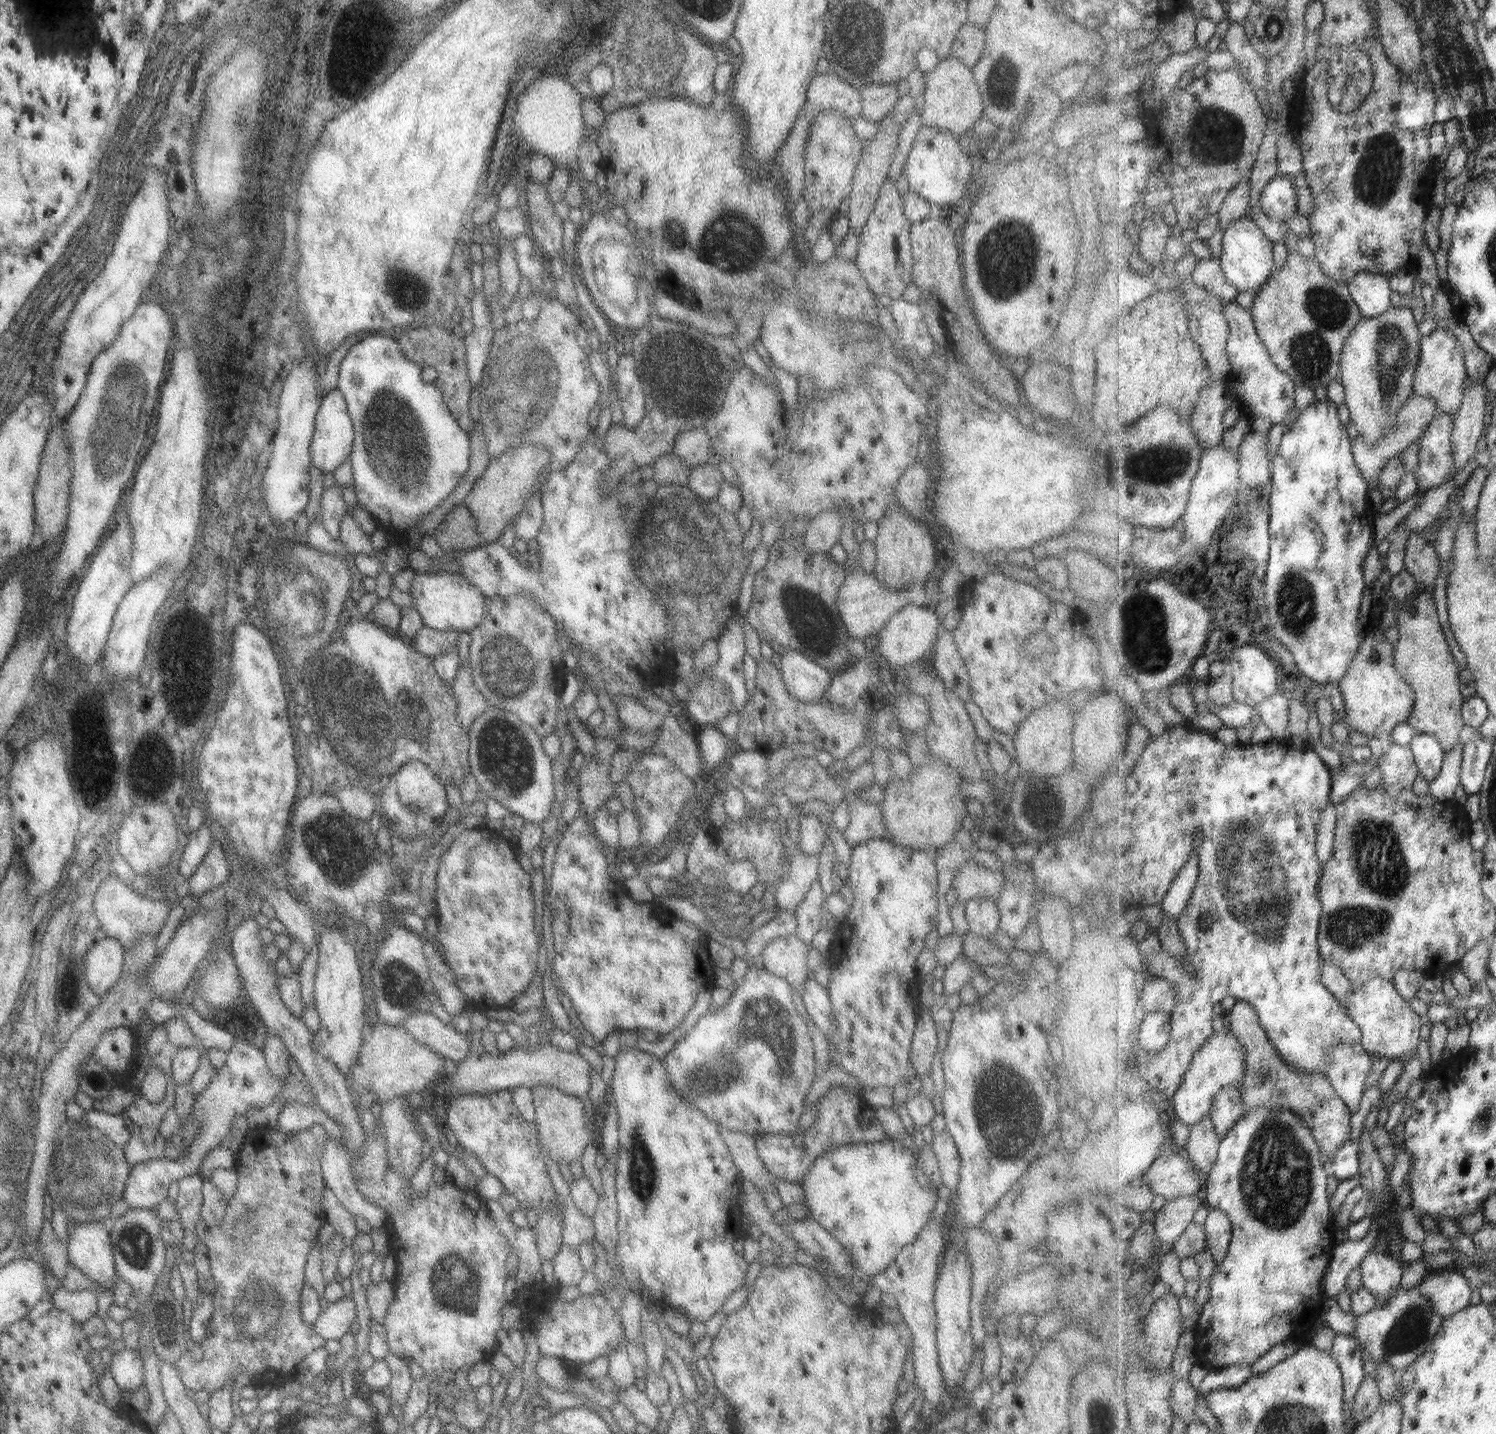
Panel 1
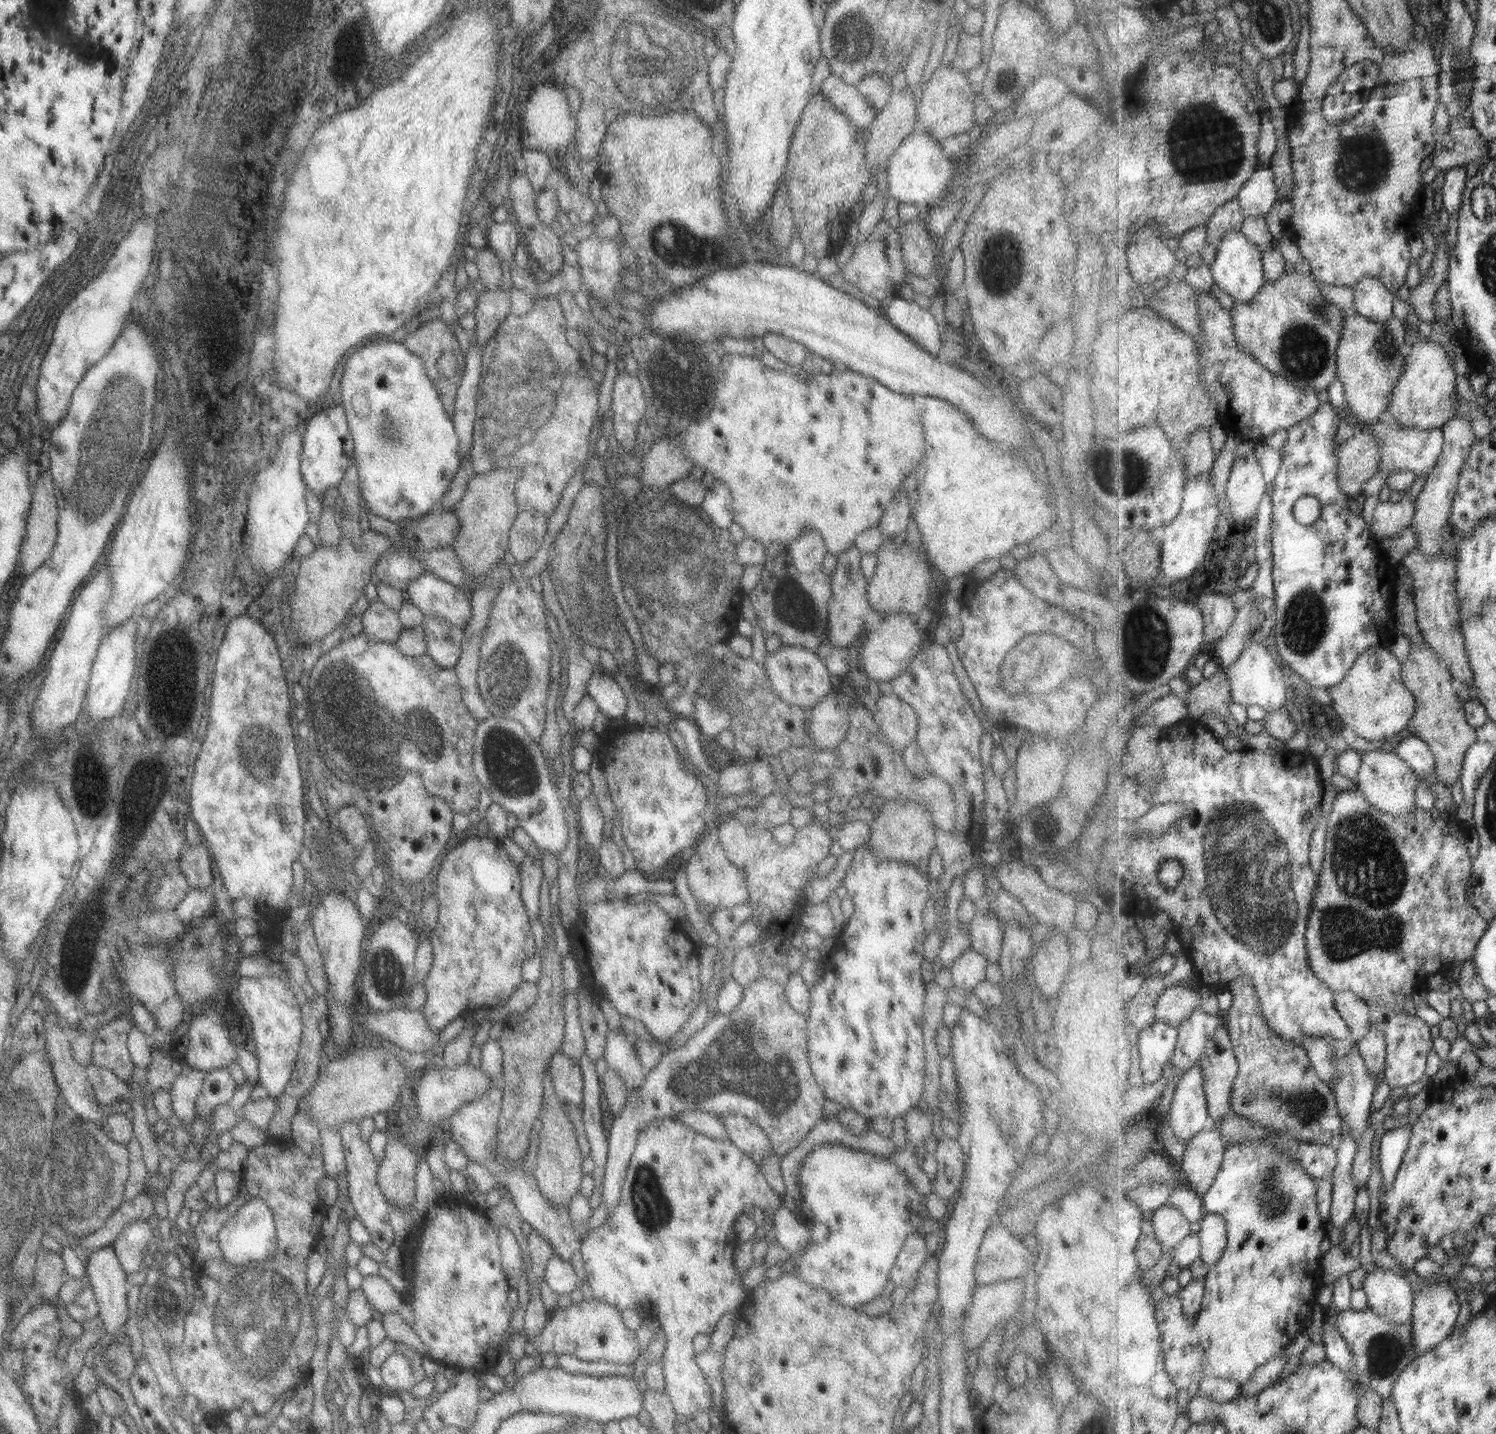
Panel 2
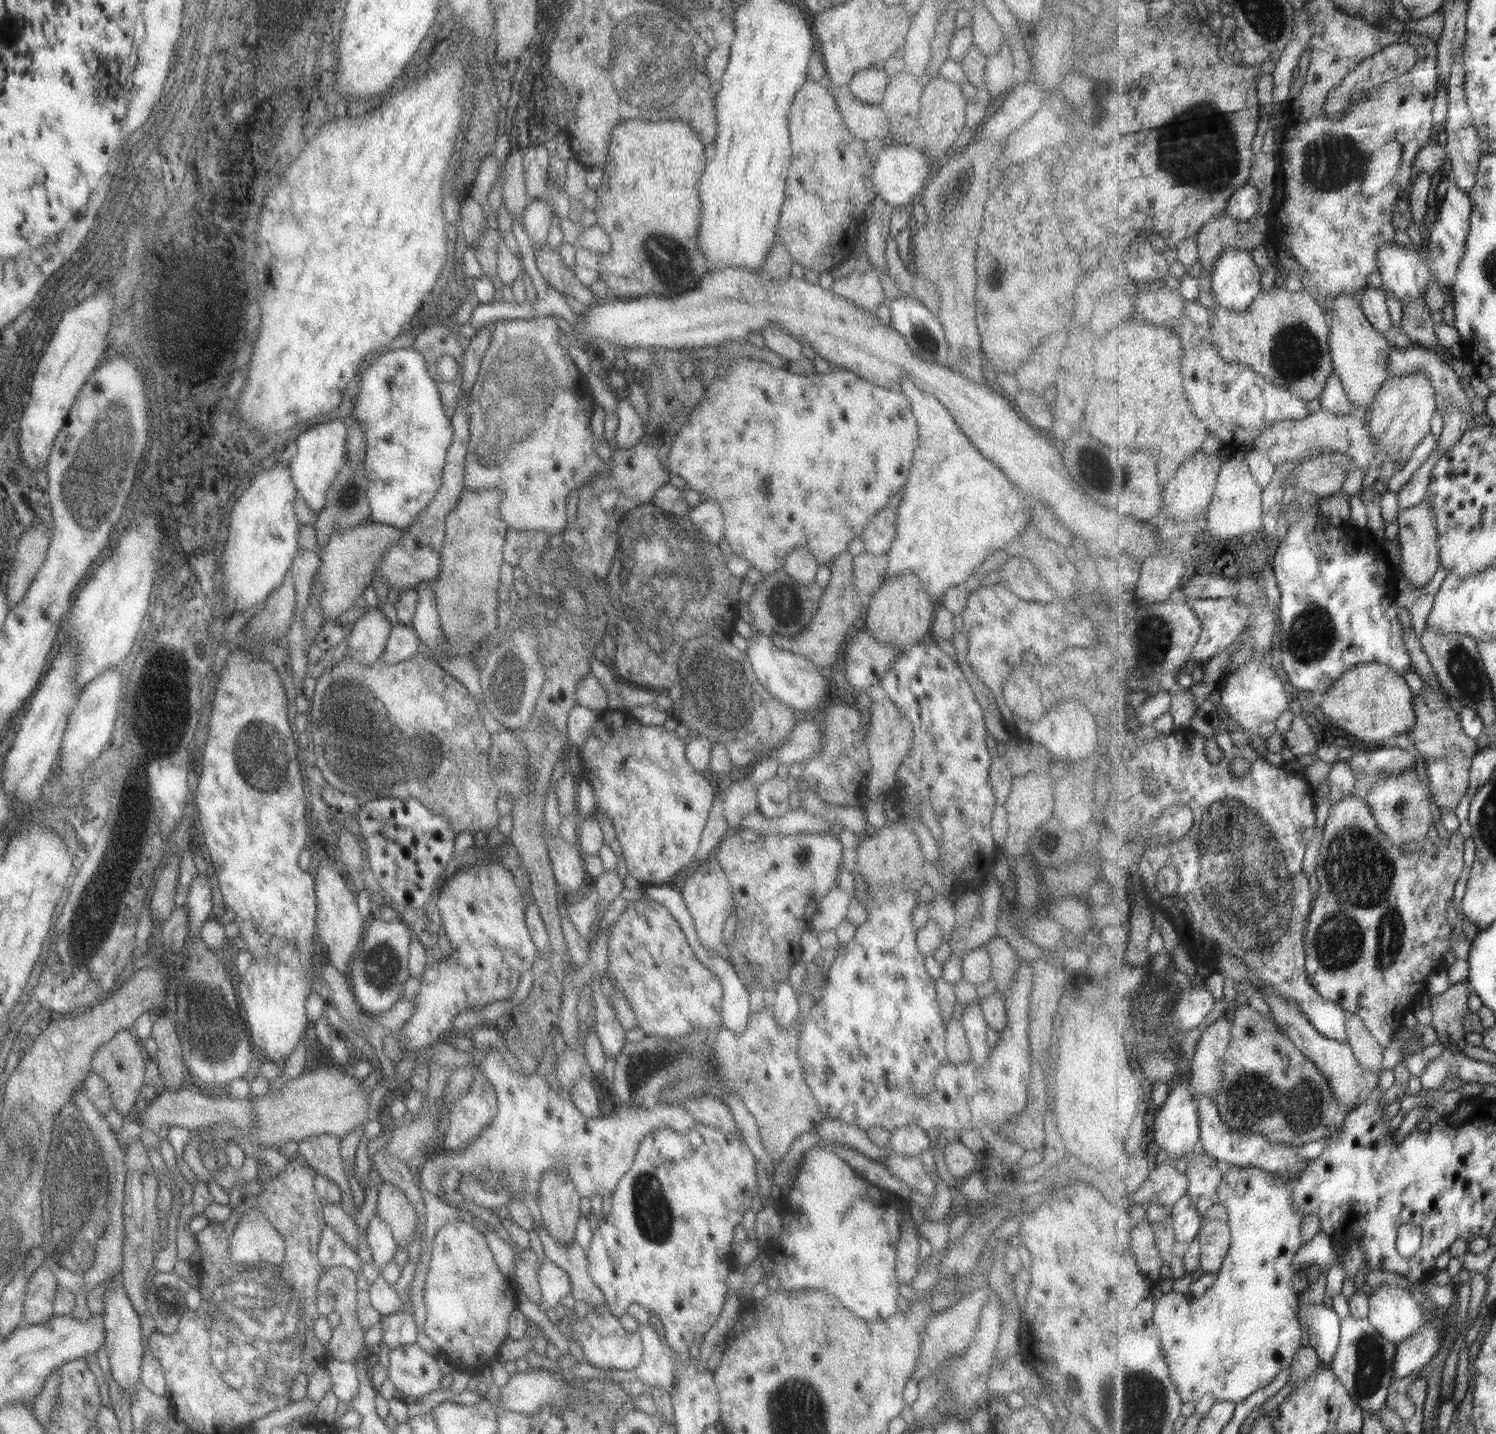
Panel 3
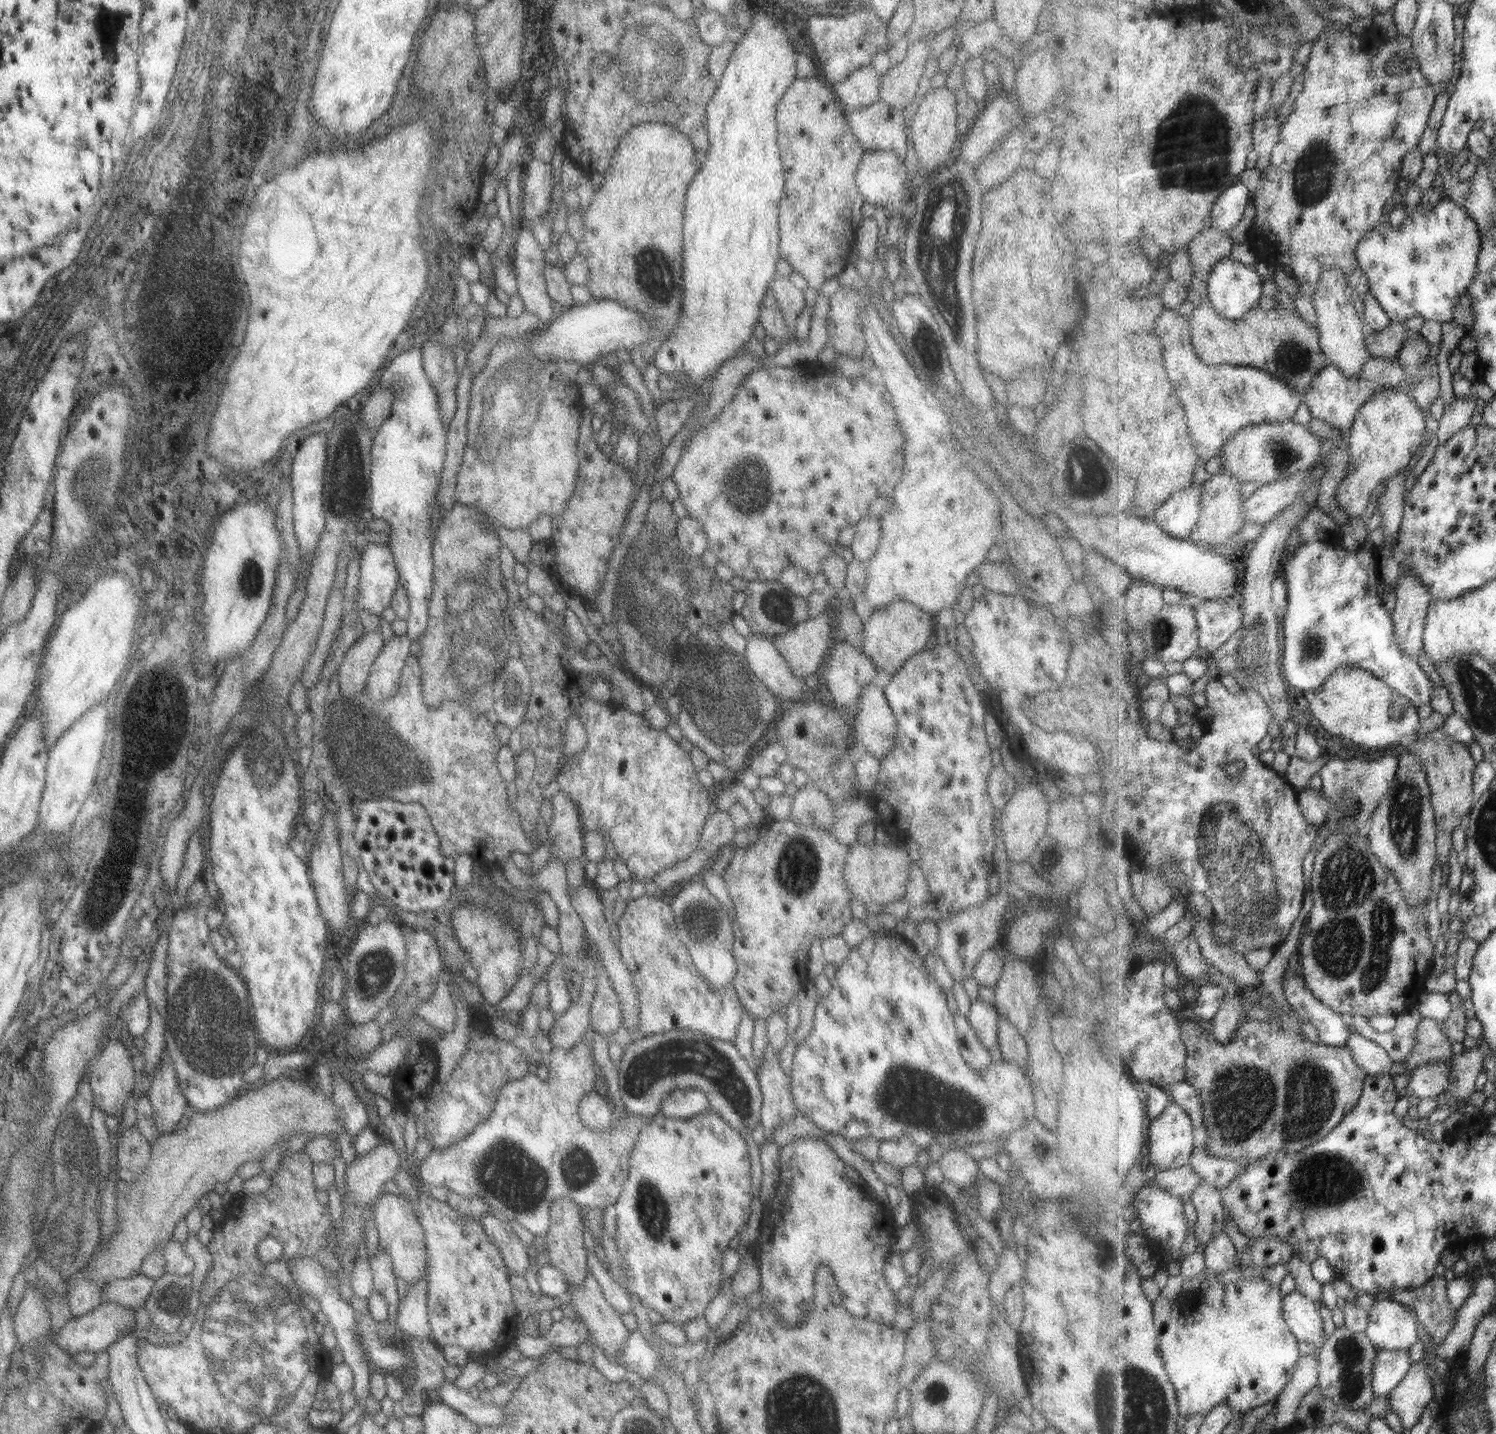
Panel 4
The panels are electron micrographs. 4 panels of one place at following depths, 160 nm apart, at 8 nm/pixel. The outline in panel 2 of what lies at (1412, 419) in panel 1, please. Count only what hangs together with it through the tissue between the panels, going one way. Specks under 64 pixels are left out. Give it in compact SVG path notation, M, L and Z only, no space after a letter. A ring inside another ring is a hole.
M1355 432L1338 448L1338 481L1342 491L1349 496L1356 497L1363 492L1363 482L1367 482L1373 474L1379 471L1380 446L1373 441L1371 434Z

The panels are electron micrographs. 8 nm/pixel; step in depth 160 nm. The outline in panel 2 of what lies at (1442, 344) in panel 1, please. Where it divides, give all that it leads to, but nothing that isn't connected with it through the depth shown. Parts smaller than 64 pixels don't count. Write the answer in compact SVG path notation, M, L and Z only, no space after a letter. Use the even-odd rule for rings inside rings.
M1417 340L1409 349L1405 372L1392 390L1388 412L1398 420L1402 429L1429 431L1443 428L1456 415L1457 374L1451 368L1451 362L1441 344Z

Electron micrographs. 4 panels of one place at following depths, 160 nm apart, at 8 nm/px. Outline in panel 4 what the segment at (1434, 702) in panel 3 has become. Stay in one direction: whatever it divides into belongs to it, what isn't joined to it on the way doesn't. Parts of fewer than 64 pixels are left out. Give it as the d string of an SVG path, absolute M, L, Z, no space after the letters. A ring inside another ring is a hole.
M1444 725L1431 731L1422 739L1416 739L1409 747L1424 765L1428 784L1433 791L1431 801L1436 808L1436 821L1439 833L1451 834L1462 824L1467 824L1470 811L1474 808L1474 772L1477 764L1469 754L1469 747L1457 742L1444 733Z

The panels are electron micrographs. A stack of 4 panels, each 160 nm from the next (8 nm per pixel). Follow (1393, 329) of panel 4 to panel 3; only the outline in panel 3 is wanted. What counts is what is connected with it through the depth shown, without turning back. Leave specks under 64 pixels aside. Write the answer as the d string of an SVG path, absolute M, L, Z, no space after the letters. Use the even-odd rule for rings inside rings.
M1426 297L1405 305L1403 313L1399 329L1390 334L1391 342L1396 343L1395 337L1404 334L1427 349L1441 346L1439 339L1435 336L1433 311L1429 309Z

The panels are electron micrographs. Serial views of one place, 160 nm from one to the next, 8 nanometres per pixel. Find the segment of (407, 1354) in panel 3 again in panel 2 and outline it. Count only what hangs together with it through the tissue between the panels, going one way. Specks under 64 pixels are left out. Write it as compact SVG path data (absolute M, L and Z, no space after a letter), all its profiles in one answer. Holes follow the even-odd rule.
M391 1353L379 1367L382 1390L389 1393L411 1391L417 1383L413 1381L411 1363L401 1354Z

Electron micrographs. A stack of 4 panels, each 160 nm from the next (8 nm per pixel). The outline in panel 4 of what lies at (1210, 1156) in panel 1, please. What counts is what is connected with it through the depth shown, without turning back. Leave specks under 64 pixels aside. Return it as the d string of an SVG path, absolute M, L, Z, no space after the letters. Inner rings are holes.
M1211 1183L1199 1186L1191 1194L1191 1200L1197 1212L1194 1236L1198 1246L1211 1243L1225 1228L1225 1207L1222 1203L1222 1191Z

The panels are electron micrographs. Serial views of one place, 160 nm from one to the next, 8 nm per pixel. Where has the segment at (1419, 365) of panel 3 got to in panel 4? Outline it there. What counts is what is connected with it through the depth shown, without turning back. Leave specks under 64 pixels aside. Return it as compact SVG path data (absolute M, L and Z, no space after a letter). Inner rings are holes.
M1427 355L1425 363L1413 374L1406 373L1403 365L1401 365L1399 356L1395 357L1395 359L1369 360L1360 374L1360 378L1347 377L1337 366L1331 364L1328 368L1315 374L1312 384L1309 385L1307 392L1304 394L1304 402L1307 404L1313 419L1324 421L1340 432L1347 434L1352 429L1355 418L1357 418L1357 411L1368 401L1372 394L1377 393L1377 390L1381 391L1382 389L1396 387L1408 390L1410 389L1409 384L1413 386L1422 379L1425 373L1439 374L1437 356L1433 363L1433 358ZM1409 377L1412 378L1411 382L1407 382Z

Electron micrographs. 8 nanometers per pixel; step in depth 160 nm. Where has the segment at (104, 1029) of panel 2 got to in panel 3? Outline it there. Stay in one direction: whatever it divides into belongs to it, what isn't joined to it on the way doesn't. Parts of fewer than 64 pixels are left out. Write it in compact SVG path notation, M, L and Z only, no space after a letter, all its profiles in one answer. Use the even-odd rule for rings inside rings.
M131 1029L118 1030L105 1044L101 1044L91 1055L90 1071L99 1075L104 1080L108 1090L110 1090L109 1094L111 1094L111 1106L113 1110L115 1110L117 1114L121 1114L121 1116L128 1117L144 1079L145 1054L141 1041L133 1035Z

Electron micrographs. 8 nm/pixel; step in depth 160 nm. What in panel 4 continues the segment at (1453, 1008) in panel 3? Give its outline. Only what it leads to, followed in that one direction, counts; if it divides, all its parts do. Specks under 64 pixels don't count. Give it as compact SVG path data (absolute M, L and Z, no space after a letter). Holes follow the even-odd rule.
M1422 1020L1418 1024L1416 1039L1419 1044L1405 1062L1410 1072L1430 1062L1443 1062L1454 1055L1451 1050L1453 1040L1442 1031L1441 1023L1437 1020Z

